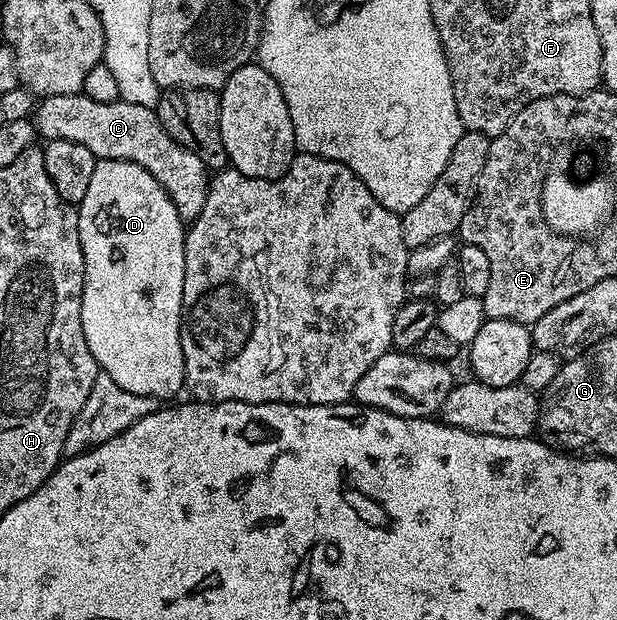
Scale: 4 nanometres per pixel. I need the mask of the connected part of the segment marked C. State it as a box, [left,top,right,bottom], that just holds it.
[35,93,210,220]

